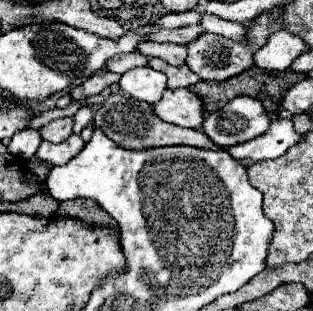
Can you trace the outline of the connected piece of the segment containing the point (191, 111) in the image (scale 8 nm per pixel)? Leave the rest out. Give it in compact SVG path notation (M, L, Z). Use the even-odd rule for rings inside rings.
M167 89L163 93L163 99L155 105L155 113L167 123L191 129L201 129L205 121L203 101L189 89Z

